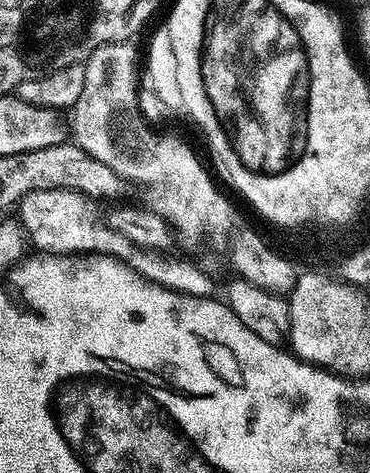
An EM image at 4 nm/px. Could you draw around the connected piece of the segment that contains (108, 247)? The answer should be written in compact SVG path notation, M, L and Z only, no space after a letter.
M40 190L30 192L16 208L17 219L21 220L29 243L39 253L51 256L73 256L75 254L97 254L113 257L120 237L117 232L101 223L90 221L91 201L72 190Z

